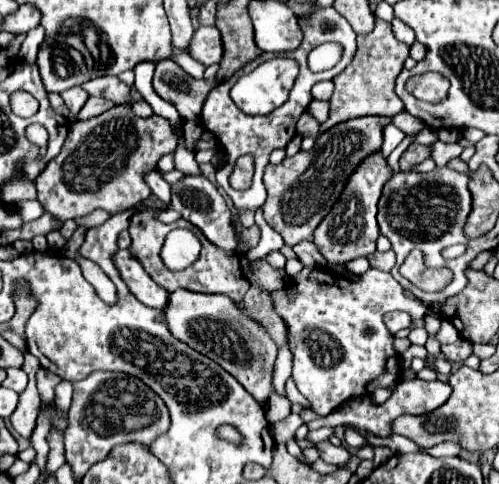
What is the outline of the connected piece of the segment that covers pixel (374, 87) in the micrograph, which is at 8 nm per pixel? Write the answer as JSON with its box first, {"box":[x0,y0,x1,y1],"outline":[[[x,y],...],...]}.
{"box":[319,19,408,134],"outline":[[[376,19],[376,27],[368,35],[358,37],[358,51],[354,61],[334,79],[334,93],[330,99],[330,117],[326,123],[319,127],[319,134],[322,134],[330,127],[354,119],[354,117],[364,117],[364,115],[384,115],[384,117],[394,117],[404,111],[402,99],[394,91],[396,77],[404,69],[404,61],[408,59],[408,47],[400,43],[394,33],[390,23]]]}

